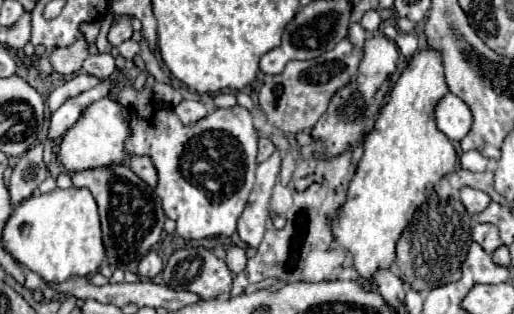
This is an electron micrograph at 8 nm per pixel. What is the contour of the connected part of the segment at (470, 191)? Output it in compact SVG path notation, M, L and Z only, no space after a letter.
M463 186L463 188L459 190L459 194L461 194L463 206L467 208L467 212L469 212L471 216L477 214L477 212L481 212L481 210L485 210L487 204L491 202L491 198L489 198L485 192L475 190L475 188L469 188L469 186Z

